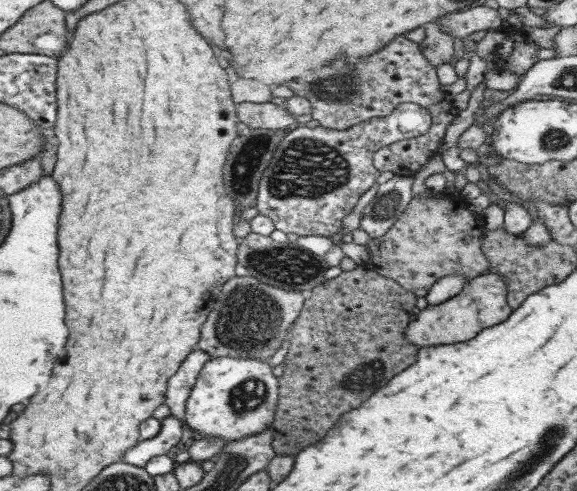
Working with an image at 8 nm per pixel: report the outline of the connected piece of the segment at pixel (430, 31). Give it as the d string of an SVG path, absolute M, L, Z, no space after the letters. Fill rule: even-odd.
M430 22L422 25L424 29L424 39L418 43L422 53L426 56L434 67L449 62L453 55L453 36L443 30L437 22Z

